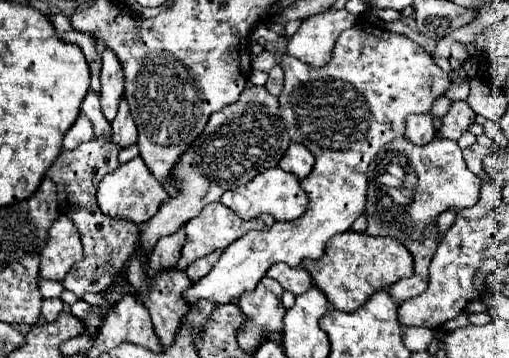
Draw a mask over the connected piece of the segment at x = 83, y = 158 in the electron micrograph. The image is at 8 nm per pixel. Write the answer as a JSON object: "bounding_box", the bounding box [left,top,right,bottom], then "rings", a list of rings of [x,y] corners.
{"bounding_box":[47,138,139,298],"rings":[[[93,138],[91,142],[85,142],[75,150],[63,150],[53,162],[53,166],[47,170],[47,178],[51,178],[57,186],[59,212],[71,218],[71,222],[79,228],[81,234],[85,258],[79,260],[63,278],[63,286],[79,298],[83,298],[83,294],[87,292],[107,290],[107,286],[111,286],[117,274],[123,270],[127,258],[131,258],[131,254],[135,252],[135,242],[139,238],[139,224],[103,214],[95,198],[99,180],[119,166],[117,154],[119,146],[115,146],[109,138]]]}

